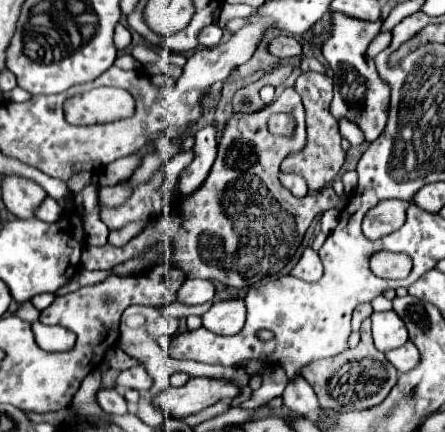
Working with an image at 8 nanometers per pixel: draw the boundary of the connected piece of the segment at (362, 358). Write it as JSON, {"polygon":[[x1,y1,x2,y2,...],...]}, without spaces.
{"polygon":[[363,320,363,328,361,328,361,340,355,348,347,348,345,352,333,356,333,358,325,358,325,360,317,360,311,362,301,376,313,386,319,404,323,408,335,408,335,410,353,410,353,408,369,408,377,402,381,402,389,390,395,386,399,374,397,370,391,366,391,362,387,360,387,356,383,352,379,352,373,346,373,338,371,338,371,320]]}

